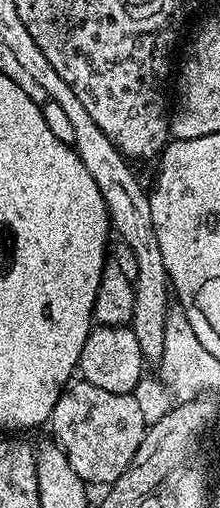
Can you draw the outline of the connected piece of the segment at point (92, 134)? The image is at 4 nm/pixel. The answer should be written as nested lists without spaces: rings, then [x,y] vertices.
[[[40,45],[28,47],[28,59],[25,59],[22,64],[24,69],[28,69],[28,73],[32,73],[32,77],[36,77],[36,81],[40,81],[40,85],[53,103],[60,105],[60,109],[64,109],[64,113],[72,121],[74,130],[72,146],[78,152],[80,161],[84,161],[84,169],[92,173],[92,181],[96,181],[96,189],[100,189],[104,197],[110,214],[110,222],[117,238],[126,243],[136,255],[139,273],[132,283],[135,295],[132,328],[145,358],[150,361],[161,360],[164,353],[166,316],[172,310],[172,304],[170,304],[170,299],[172,303],[172,288],[170,275],[164,269],[164,257],[160,257],[160,241],[156,241],[156,229],[152,225],[152,205],[147,188],[142,188],[141,181],[128,167],[130,165],[126,156],[102,132],[100,125],[92,121],[92,113],[88,113],[80,97],[76,97],[76,93],[72,91],[72,85],[68,85],[68,81],[64,81],[64,77],[60,77],[60,73],[52,67],[48,57],[44,57]]]

